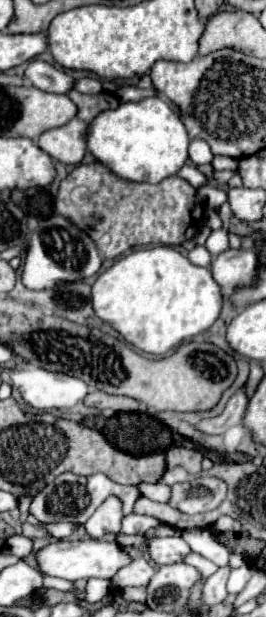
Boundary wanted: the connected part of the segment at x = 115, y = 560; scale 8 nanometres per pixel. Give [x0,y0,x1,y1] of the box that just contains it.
[34,541,130,581]

